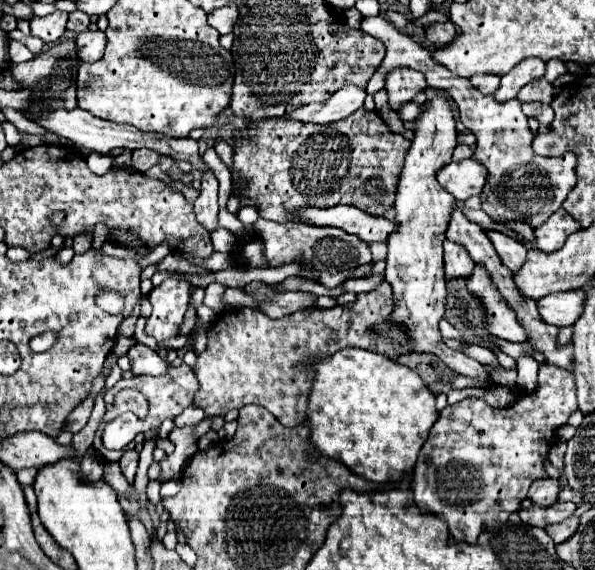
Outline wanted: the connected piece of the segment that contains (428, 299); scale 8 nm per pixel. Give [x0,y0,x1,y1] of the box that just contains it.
[385,95,491,387]

